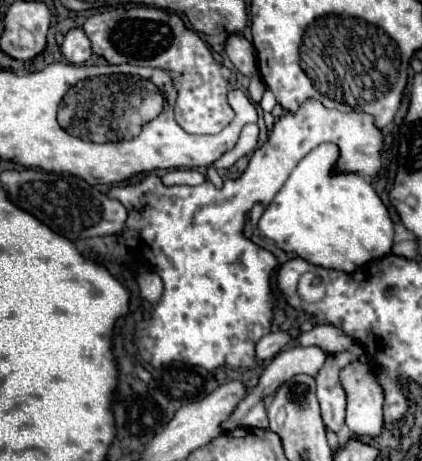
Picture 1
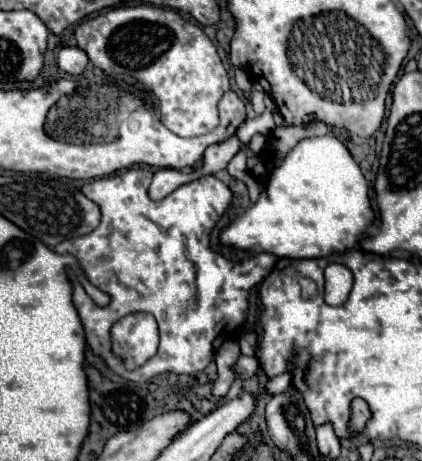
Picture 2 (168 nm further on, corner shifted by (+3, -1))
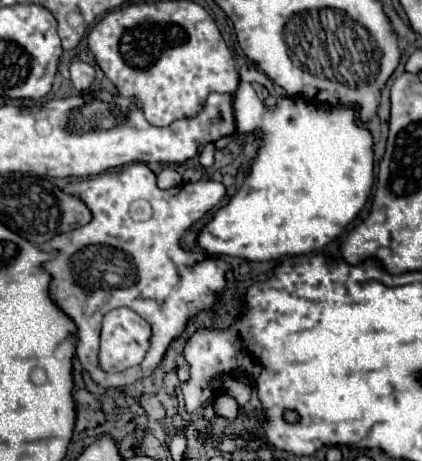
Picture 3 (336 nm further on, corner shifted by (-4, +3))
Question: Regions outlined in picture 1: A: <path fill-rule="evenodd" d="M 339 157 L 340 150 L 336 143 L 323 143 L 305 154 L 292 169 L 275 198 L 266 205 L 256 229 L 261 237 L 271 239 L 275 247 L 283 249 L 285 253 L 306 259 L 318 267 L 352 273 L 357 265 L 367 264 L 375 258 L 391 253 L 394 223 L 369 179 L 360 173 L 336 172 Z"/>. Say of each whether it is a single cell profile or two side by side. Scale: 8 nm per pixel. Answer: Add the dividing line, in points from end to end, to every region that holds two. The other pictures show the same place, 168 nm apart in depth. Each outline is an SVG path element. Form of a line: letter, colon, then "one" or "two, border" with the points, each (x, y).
A: one

